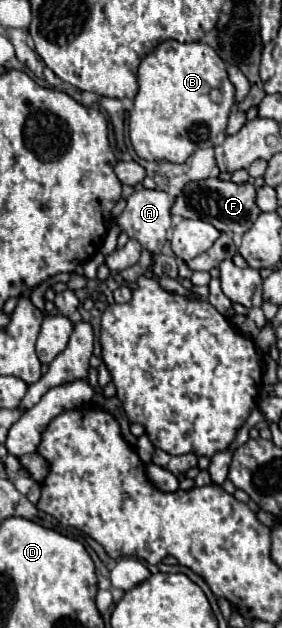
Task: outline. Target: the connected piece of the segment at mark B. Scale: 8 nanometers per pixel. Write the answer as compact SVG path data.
M166 40L152 50L138 68L140 90L134 98L134 108L130 110L130 142L136 154L144 160L166 160L182 164L190 154L200 148L216 146L218 136L226 130L230 110L234 106L234 86L226 74L226 64L218 52L204 42L182 44L176 40Z

